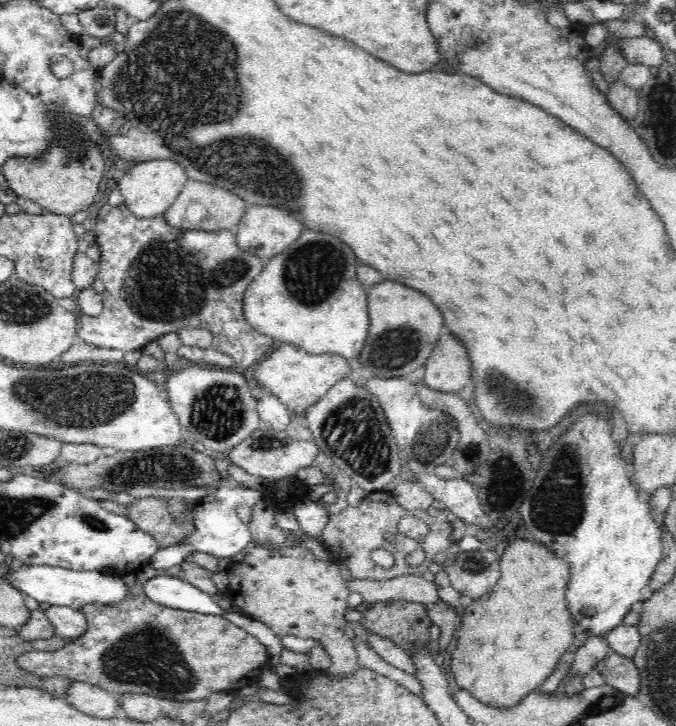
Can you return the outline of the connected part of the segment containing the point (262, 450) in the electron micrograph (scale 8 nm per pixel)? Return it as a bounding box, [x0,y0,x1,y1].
[226,433,320,480]

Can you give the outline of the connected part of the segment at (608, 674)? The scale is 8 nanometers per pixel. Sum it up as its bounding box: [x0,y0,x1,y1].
[597,652,640,694]

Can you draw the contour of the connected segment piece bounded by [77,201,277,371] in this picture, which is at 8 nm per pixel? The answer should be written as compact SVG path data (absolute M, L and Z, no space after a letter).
M123 201L111 206L108 214L90 233L101 248L96 276L104 284L103 311L98 316L81 316L82 328L77 331L77 341L114 348L122 353L136 352L169 332L200 328L211 332L214 336L212 348L232 357L234 370L237 371L255 368L277 345L271 337L254 331L243 315L246 289L265 264L258 255L238 245L236 229L190 232L170 226L163 214L154 218L138 218Z

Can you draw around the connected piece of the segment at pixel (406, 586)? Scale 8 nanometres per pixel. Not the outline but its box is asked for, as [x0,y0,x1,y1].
[348,574,440,607]

